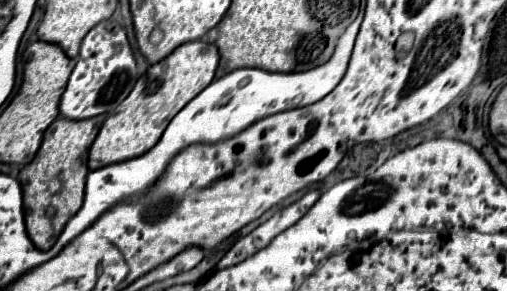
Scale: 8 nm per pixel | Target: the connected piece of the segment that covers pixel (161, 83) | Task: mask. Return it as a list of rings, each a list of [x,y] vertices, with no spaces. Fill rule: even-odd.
[[[193,40],[175,48],[165,60],[149,66],[145,76],[135,82],[129,96],[121,102],[121,108],[103,122],[95,144],[89,148],[89,170],[141,156],[153,148],[171,118],[213,80],[217,62],[219,52],[215,44]]]

